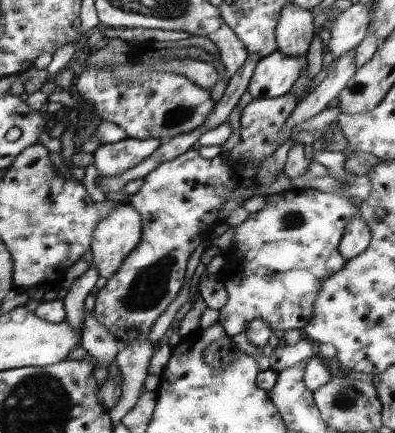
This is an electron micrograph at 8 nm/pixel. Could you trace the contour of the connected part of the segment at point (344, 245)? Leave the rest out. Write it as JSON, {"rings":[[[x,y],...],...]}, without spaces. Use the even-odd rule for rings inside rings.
{"rings":[[[359,206],[359,211],[357,211],[353,215],[353,218],[345,225],[344,235],[342,236],[341,242],[339,243],[340,253],[347,260],[352,259],[355,255],[361,254],[370,245],[371,239],[372,239],[371,229],[369,228],[369,225],[367,225],[366,222],[364,221],[364,218],[363,218],[362,212],[360,211],[360,206]]]}

